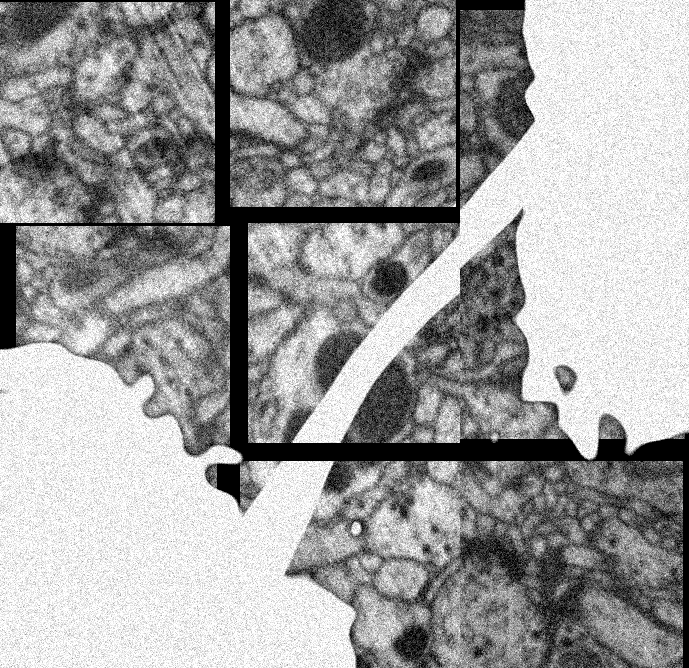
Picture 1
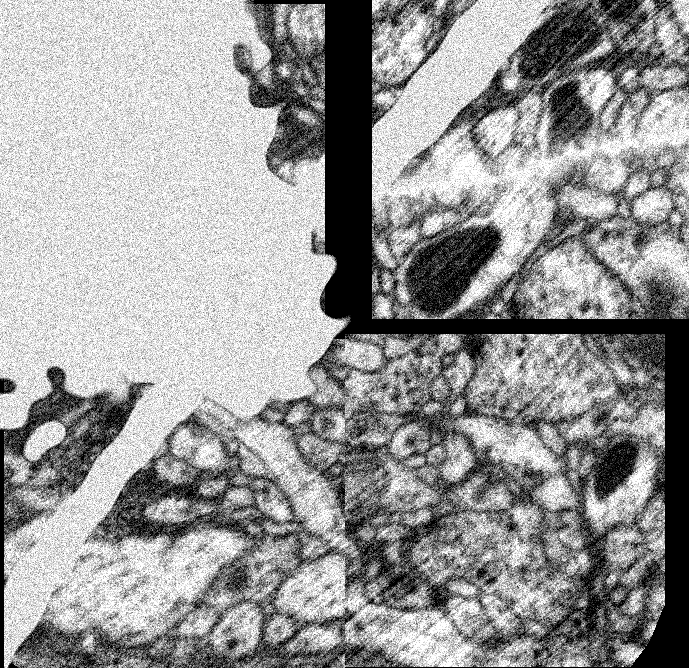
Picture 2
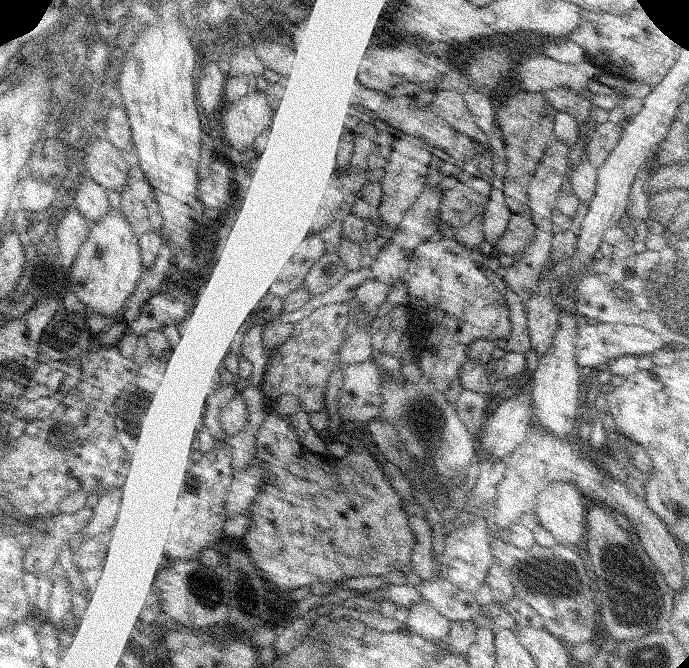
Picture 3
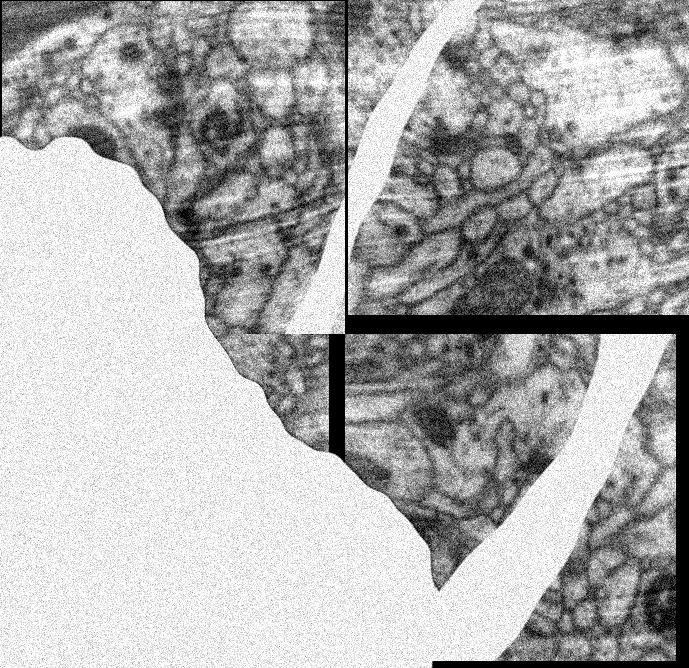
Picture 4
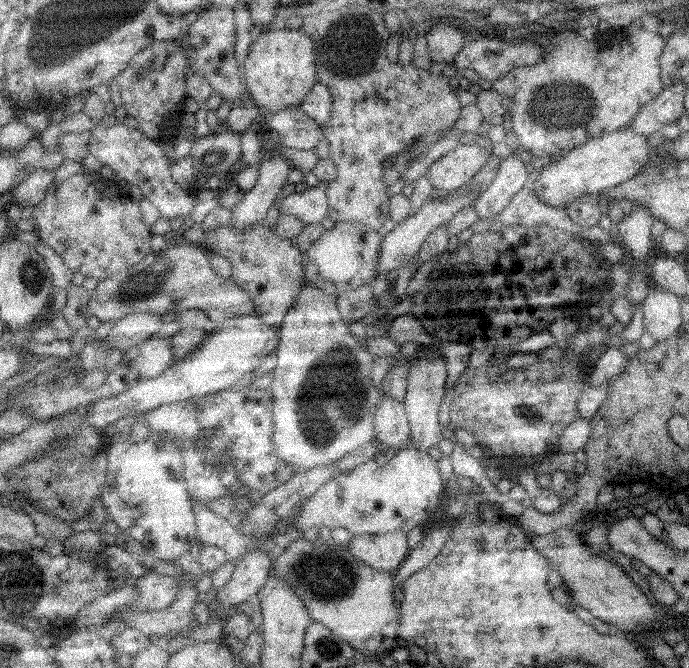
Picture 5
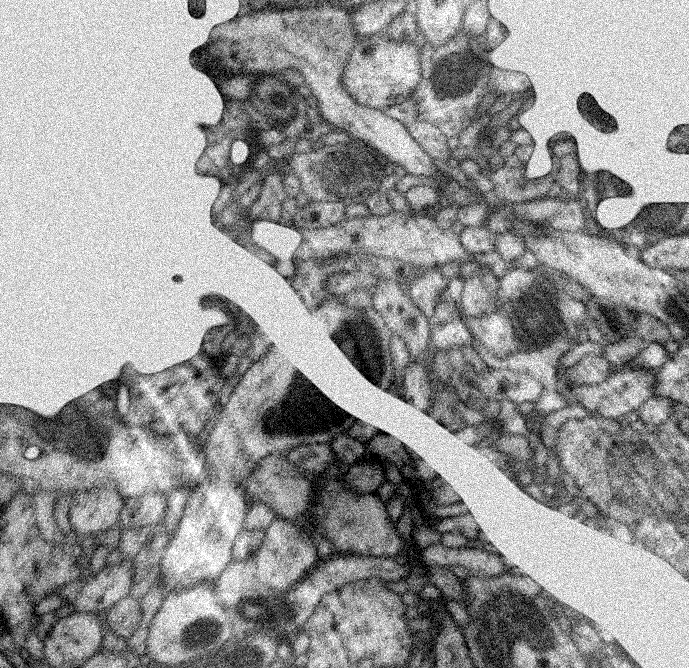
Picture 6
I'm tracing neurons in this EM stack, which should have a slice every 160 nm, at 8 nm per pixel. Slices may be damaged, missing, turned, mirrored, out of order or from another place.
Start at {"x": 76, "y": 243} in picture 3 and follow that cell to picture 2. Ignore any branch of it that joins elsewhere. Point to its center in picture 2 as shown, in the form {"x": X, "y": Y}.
{"x": 307, "y": 637}

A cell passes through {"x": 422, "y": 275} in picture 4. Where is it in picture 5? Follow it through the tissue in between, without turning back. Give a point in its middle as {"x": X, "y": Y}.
{"x": 402, "y": 245}

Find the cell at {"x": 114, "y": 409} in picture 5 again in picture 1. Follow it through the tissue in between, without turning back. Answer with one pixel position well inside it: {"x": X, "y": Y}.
{"x": 252, "y": 341}

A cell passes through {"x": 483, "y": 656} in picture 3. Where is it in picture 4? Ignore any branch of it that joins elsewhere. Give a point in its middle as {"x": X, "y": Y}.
{"x": 614, "y": 602}

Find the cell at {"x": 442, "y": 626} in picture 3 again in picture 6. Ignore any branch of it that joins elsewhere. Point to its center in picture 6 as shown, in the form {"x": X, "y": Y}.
{"x": 96, "y": 511}

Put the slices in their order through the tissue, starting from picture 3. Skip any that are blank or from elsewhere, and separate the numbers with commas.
3, 2, 6, 1, 5, 4

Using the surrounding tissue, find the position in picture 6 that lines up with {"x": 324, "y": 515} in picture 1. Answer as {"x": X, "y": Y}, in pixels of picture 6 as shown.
{"x": 242, "y": 440}

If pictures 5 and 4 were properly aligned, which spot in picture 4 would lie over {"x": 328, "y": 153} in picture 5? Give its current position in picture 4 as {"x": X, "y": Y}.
{"x": 322, "y": 142}

